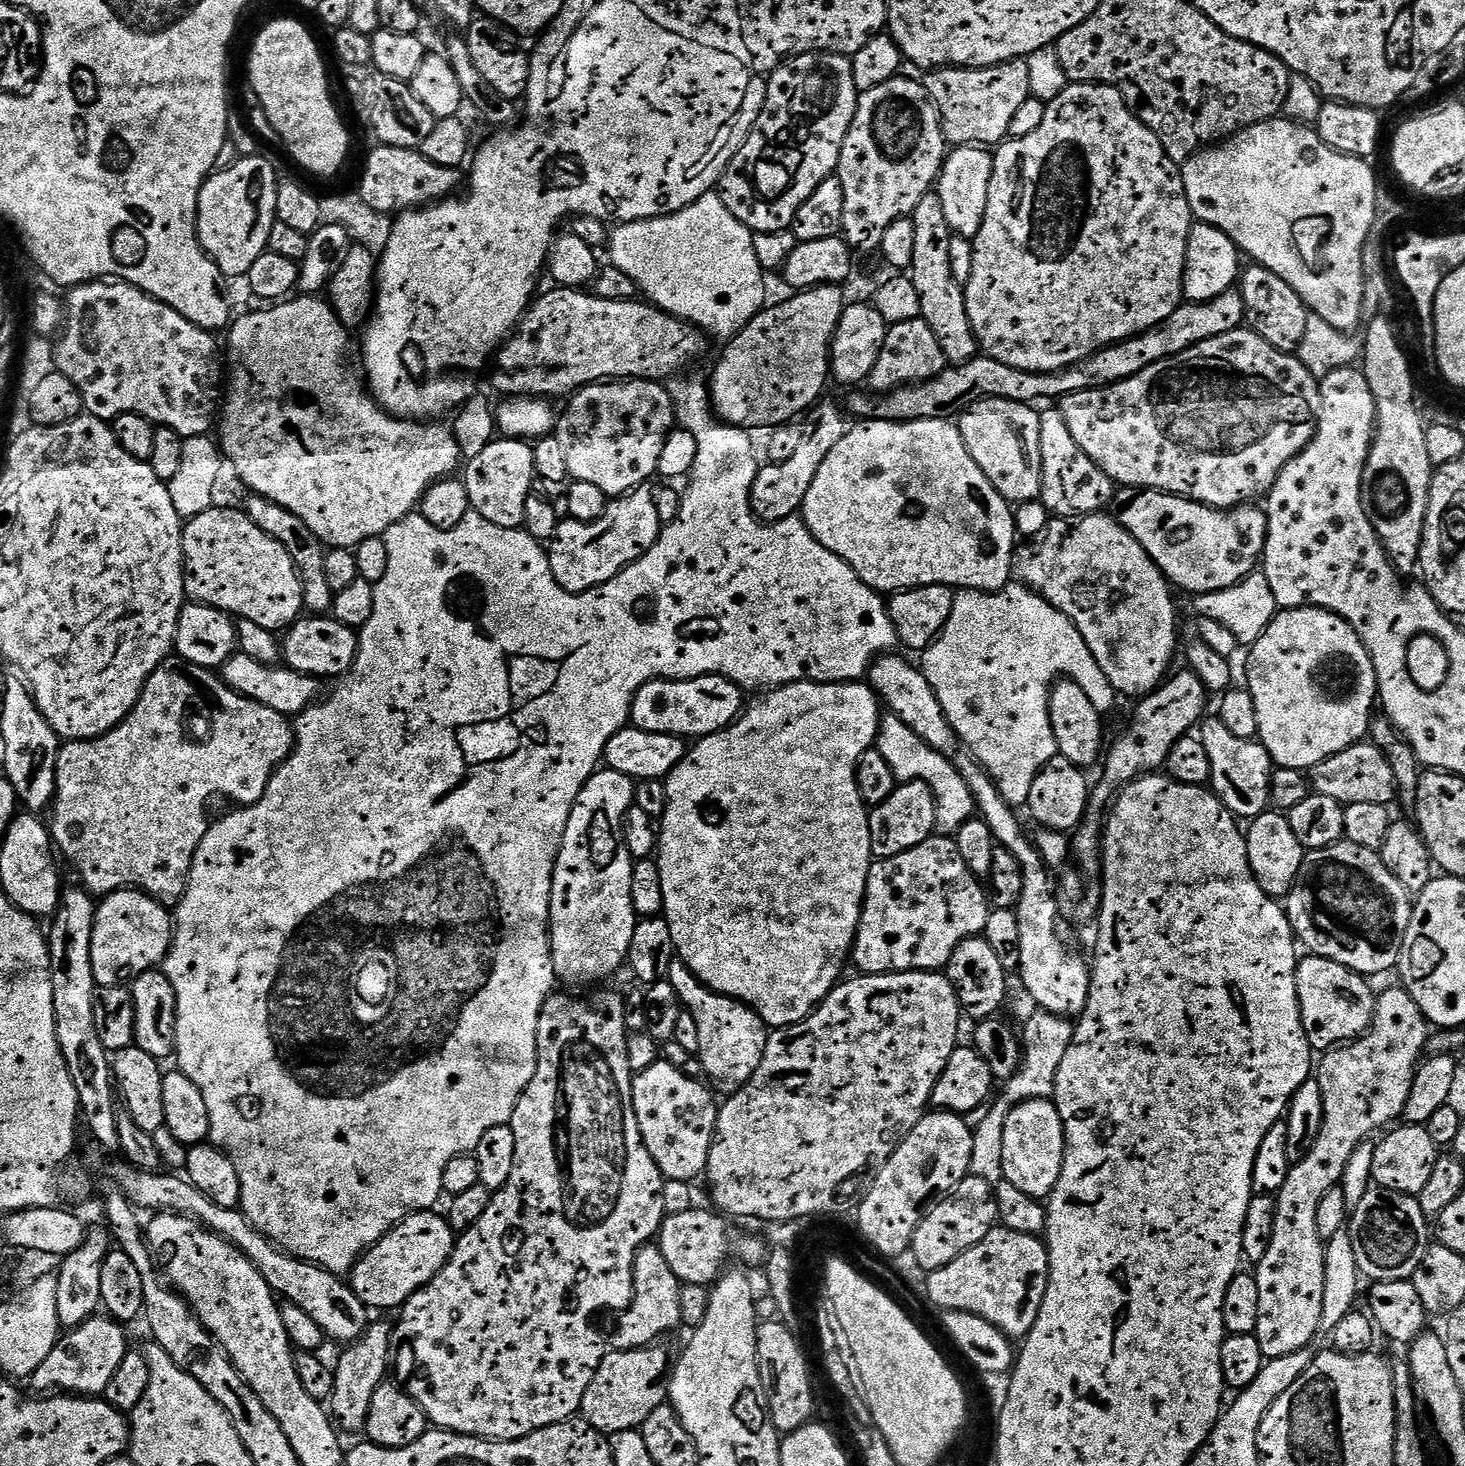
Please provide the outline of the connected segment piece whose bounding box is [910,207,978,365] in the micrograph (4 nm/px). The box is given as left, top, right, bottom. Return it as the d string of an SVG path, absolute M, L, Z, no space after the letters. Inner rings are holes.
M937 207L936 216L924 216L925 209L914 209L910 219L914 222L914 258L910 279L918 290L921 317L934 330L945 359L953 365L973 360L978 355L976 335L966 314L963 285L954 278L950 270L950 242L953 233L946 222L946 210Z

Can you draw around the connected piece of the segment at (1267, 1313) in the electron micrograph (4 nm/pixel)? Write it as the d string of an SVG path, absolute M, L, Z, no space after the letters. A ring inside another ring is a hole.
M1403 986L1388 988L1384 993L1379 993L1371 1027L1359 1038L1325 1051L1322 1056L1324 1061L1321 1064L1319 1061L1318 1079L1324 1103L1322 1134L1318 1142L1314 1142L1310 1154L1306 1154L1302 1162L1289 1167L1286 1182L1276 1196L1274 1238L1270 1238L1270 1250L1266 1250L1266 1258L1262 1258L1254 1268L1258 1284L1258 1320L1254 1334L1258 1338L1258 1346L1262 1346L1262 1354L1268 1360L1309 1347L1313 1343L1312 1339L1320 1332L1326 1266L1325 1245L1318 1234L1318 1202L1331 1188L1343 1181L1346 1162L1350 1162L1350 1154L1354 1154L1356 1147L1365 1143L1366 1138L1371 1137L1368 1136L1371 1132L1384 1127L1387 1129L1403 1117L1412 1084L1416 1081L1418 1065L1428 1046L1429 1035L1430 1025L1424 1019L1422 1010L1418 1010L1418 1002L1414 1002L1408 989Z

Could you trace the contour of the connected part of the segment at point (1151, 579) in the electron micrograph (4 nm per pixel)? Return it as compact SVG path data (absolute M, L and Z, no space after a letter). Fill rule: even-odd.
M1092 512L1071 522L1064 518L1049 519L1042 535L1015 553L1014 568L1027 587L1071 618L1090 654L1094 654L1094 662L1098 662L1102 674L1106 674L1117 693L1143 698L1164 683L1169 675L1168 667L1176 656L1176 604L1172 601L1173 589L1163 572L1121 526L1119 519L1108 515Z

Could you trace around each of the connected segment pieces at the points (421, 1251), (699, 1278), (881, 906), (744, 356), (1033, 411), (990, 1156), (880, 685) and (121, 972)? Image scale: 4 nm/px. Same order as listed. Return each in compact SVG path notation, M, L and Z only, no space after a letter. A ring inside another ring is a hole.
M425 1210L413 1212L411 1216L401 1220L400 1223L387 1232L378 1243L372 1245L363 1256L357 1260L350 1273L350 1285L357 1297L369 1310L375 1308L399 1309L420 1288L433 1280L444 1269L444 1263L452 1257L454 1247L454 1233L443 1215L439 1211Z
M693 1208L667 1215L660 1228L658 1246L675 1276L685 1285L713 1285L727 1267L725 1264L730 1252L730 1240L726 1236L725 1224L719 1220L721 1217L715 1211L712 1212Z
M933 834L928 840L921 842L912 849L906 849L905 852L898 854L896 857L890 857L888 860L876 860L868 872L868 885L864 895L864 907L860 909L860 925L856 931L856 943L852 946L851 963L857 964L859 971L864 974L883 974L885 972L934 972L943 969L950 962L954 950L964 940L971 940L979 937L986 926L986 918L990 911L990 900L986 895L981 881L962 862L962 854L958 854L958 846L955 839L948 834Z
M822 284L797 291L790 302L757 312L748 325L727 341L728 349L721 354L710 379L710 404L723 423L745 430L764 428L767 424L784 426L821 399L824 383L830 380L832 336L846 307L844 290L834 284Z
M1002 398L977 400L959 413L958 427L968 453L998 490L1013 505L1039 501L1042 486L1040 412L1033 405Z
M1043 1010L1033 1011L1033 1016L1022 1028L1022 1059L1020 1069L1006 1082L1004 1093L997 1095L991 1101L992 1109L980 1120L980 1125L975 1125L972 1134L972 1158L970 1174L982 1178L984 1181L996 1185L1003 1181L1004 1171L1002 1170L1002 1130L1006 1126L1006 1118L1013 1112L1017 1104L1024 1104L1027 1100L1052 1100L1056 1094L1056 1079L1058 1078L1058 1066L1062 1066L1062 1058L1066 1058L1066 1050L1072 1045L1072 1034L1074 1024L1069 1017L1055 1016L1052 1012Z
M881 654L873 660L866 677L867 683L886 705L887 711L897 716L906 726L910 726L910 730L914 730L914 734L918 734L918 738L922 738L926 746L943 756L955 757L955 752L961 751L962 745L942 710L942 702L938 702L936 691L917 665L915 668L910 661L892 655L896 654Z
M129 886L118 892L111 892L109 896L99 901L96 910L96 921L90 942L90 962L94 970L94 978L101 988L115 988L121 982L131 981L141 972L151 972L157 966L163 965L172 949L174 935L174 916L165 905L143 890Z

